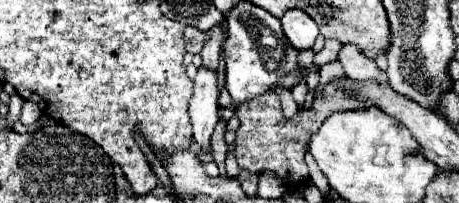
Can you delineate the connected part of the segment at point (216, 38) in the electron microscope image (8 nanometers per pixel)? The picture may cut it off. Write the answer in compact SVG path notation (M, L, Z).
M214 26L212 30L208 30L210 32L210 40L208 40L208 44L202 48L202 52L200 52L200 56L202 56L202 66L206 68L210 68L210 70L214 70L214 68L218 68L218 56L220 56L220 46L222 46L222 40L224 40L224 36L222 36L222 26Z

